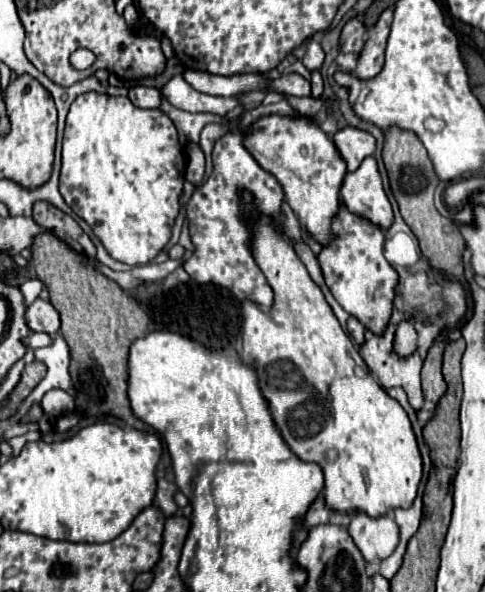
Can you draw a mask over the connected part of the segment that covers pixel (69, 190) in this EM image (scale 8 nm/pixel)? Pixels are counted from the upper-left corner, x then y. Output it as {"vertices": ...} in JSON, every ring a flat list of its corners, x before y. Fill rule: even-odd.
{"vertices":[[85,93,79,95,67,115,67,125,65,125,65,135,63,135,63,167,61,167,61,195,65,199,65,203,93,229,93,233,101,239,101,243,105,245,107,253,123,263,129,265,145,265,151,259,155,259,155,255,169,243,171,239,171,227,175,223,175,217,179,215,179,197,183,193,183,183,185,183,185,169,187,169,187,155,179,143,179,133,175,123,171,121,169,115,165,115,161,109,139,109,135,107,129,97,123,95,107,95,107,93]]}

